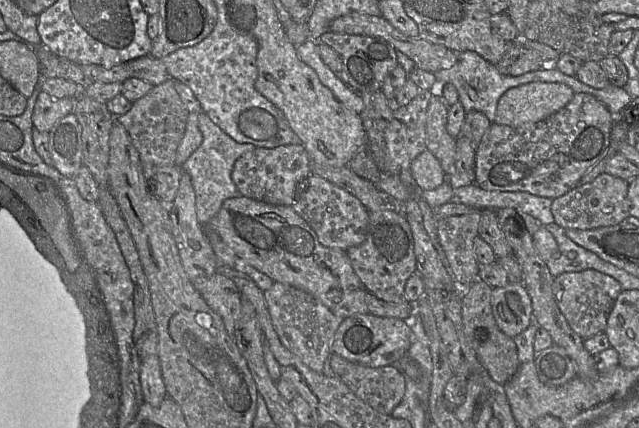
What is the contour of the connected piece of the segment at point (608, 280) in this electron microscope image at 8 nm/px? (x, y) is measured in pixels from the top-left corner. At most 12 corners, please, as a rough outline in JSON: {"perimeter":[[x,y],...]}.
{"perimeter":[[594,269],[553,280],[558,307],[584,339],[605,333],[622,290]]}

